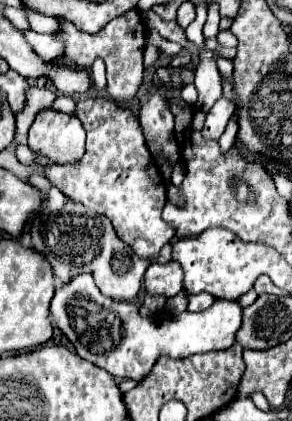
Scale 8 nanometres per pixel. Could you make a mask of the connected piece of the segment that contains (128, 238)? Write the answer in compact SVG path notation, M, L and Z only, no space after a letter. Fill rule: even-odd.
M106 98L78 100L76 116L88 132L82 164L76 162L68 166L56 166L44 156L40 156L36 164L48 166L44 172L46 178L68 198L84 204L96 214L108 216L118 236L130 244L138 256L158 256L162 246L174 238L174 228L160 216L166 204L166 184L152 160L150 150L146 148L140 122L128 108Z

